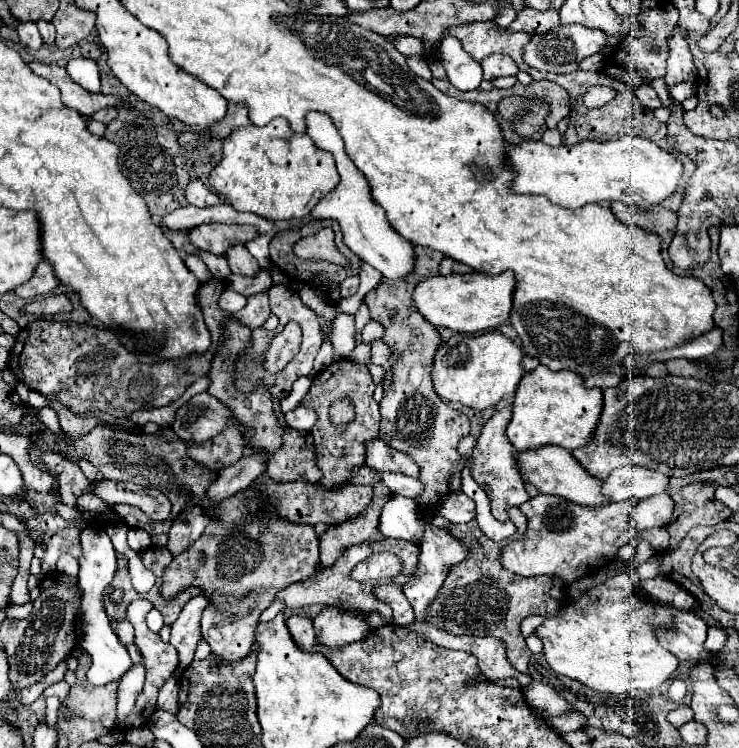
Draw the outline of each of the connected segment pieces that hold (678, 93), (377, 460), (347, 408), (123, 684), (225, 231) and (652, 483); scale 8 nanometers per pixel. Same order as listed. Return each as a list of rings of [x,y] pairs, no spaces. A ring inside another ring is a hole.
[[[680,82],[680,84],[676,84],[676,86],[672,86],[672,88],[670,88],[672,98],[676,98],[678,102],[684,102],[686,98],[694,96],[694,92],[696,92],[694,82]]]
[[[380,438],[370,442],[368,452],[366,452],[366,466],[376,472],[400,472],[412,478],[418,478],[420,474],[418,464],[412,458],[408,458],[402,452],[390,450],[386,442],[382,442]]]
[[[340,398],[330,406],[330,422],[336,426],[346,426],[354,420],[354,404],[348,398]]]
[[[140,660],[118,682],[118,718],[126,718],[126,714],[130,714],[130,708],[134,708],[134,698],[142,690],[142,684],[144,684],[144,662]]]
[[[204,224],[190,230],[190,240],[196,248],[212,252],[212,254],[226,254],[228,248],[236,244],[246,244],[258,236],[254,226],[230,226],[230,224]]]
[[[622,466],[610,472],[602,482],[602,494],[608,502],[622,502],[628,498],[648,498],[666,492],[668,476],[642,466]]]

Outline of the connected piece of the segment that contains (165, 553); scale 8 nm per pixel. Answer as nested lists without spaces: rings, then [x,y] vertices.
[[[150,546],[140,552],[140,560],[148,570],[154,572],[156,580],[162,580],[162,566],[166,566],[166,558],[174,558],[174,556],[170,554],[168,548],[160,548],[160,546]]]

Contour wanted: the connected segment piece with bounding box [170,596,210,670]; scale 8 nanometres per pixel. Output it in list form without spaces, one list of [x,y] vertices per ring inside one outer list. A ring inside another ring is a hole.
[[[196,596],[182,608],[178,620],[172,624],[170,644],[178,650],[178,668],[182,668],[182,670],[190,666],[190,662],[194,658],[194,650],[196,650],[198,642],[202,640],[202,636],[198,634],[198,622],[200,622],[204,608],[208,608],[208,606],[210,606],[208,598]]]

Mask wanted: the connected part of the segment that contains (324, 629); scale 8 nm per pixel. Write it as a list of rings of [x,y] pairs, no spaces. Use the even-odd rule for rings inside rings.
[[[326,606],[314,618],[314,630],[320,644],[328,648],[340,648],[352,642],[362,642],[370,632],[370,626],[364,620],[356,618],[356,614],[352,612],[330,610],[330,606]]]

